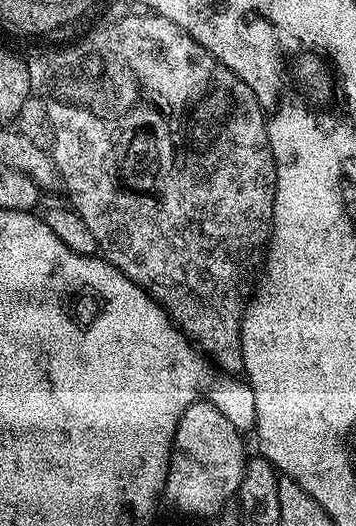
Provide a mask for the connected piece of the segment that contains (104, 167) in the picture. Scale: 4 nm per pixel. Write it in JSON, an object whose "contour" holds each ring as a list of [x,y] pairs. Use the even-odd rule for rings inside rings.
{"contour":[[[155,18],[131,19],[122,22],[117,28],[116,33],[95,32],[89,41],[83,42],[76,50],[70,50],[68,54],[62,54],[54,61],[54,67],[50,70],[50,108],[47,110],[48,116],[51,118],[52,128],[55,129],[55,144],[52,149],[52,157],[55,162],[55,168],[61,185],[66,185],[66,190],[70,193],[68,198],[69,205],[73,206],[74,211],[84,220],[84,224],[88,224],[88,229],[92,231],[92,236],[96,236],[98,241],[98,249],[101,257],[111,262],[120,272],[124,272],[124,276],[128,276],[137,286],[142,286],[150,294],[154,301],[161,304],[171,318],[178,323],[183,334],[190,339],[191,343],[197,344],[212,359],[213,365],[219,371],[225,372],[231,376],[238,376],[243,373],[242,368],[242,316],[246,313],[247,305],[255,293],[256,283],[260,278],[260,271],[264,266],[266,257],[266,247],[269,243],[274,224],[274,193],[276,192],[276,164],[272,156],[272,148],[270,147],[270,126],[268,118],[266,122],[266,114],[262,111],[259,95],[252,92],[252,88],[248,88],[248,84],[244,84],[244,80],[240,80],[240,76],[233,74],[223,62],[217,62],[214,57],[209,54],[205,48],[196,40],[192,40],[192,36],[188,36],[178,26],[171,26],[170,22],[158,21]]]}

